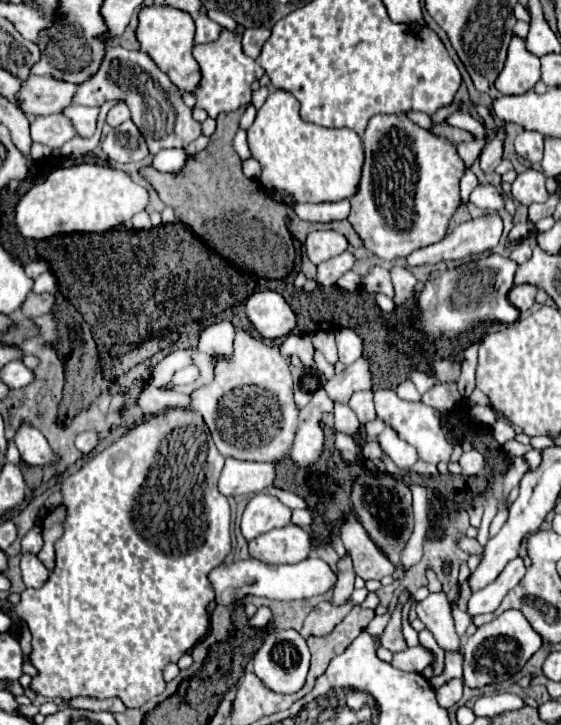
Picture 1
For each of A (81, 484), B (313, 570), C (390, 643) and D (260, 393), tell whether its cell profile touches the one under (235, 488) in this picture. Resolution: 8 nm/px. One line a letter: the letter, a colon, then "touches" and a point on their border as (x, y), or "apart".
A: touches (220, 492)
B: apart
C: apart
D: touches (250, 460)

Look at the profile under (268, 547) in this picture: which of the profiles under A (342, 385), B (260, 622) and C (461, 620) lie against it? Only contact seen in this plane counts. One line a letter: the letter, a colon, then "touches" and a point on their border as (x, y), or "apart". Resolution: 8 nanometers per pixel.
A: apart
B: apart
C: apart

